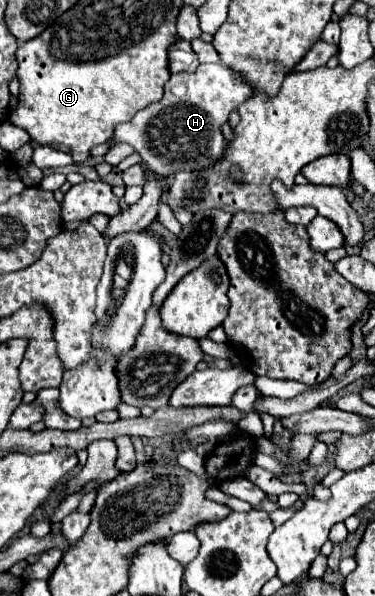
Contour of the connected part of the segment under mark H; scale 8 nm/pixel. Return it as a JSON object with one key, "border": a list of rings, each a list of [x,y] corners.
{"border":[[[221,63],[199,65],[195,73],[171,75],[165,83],[165,95],[161,101],[147,105],[131,121],[117,125],[115,143],[131,145],[141,155],[143,163],[161,177],[213,167],[225,157],[229,147],[221,127],[251,95],[253,87],[241,73]]]}

